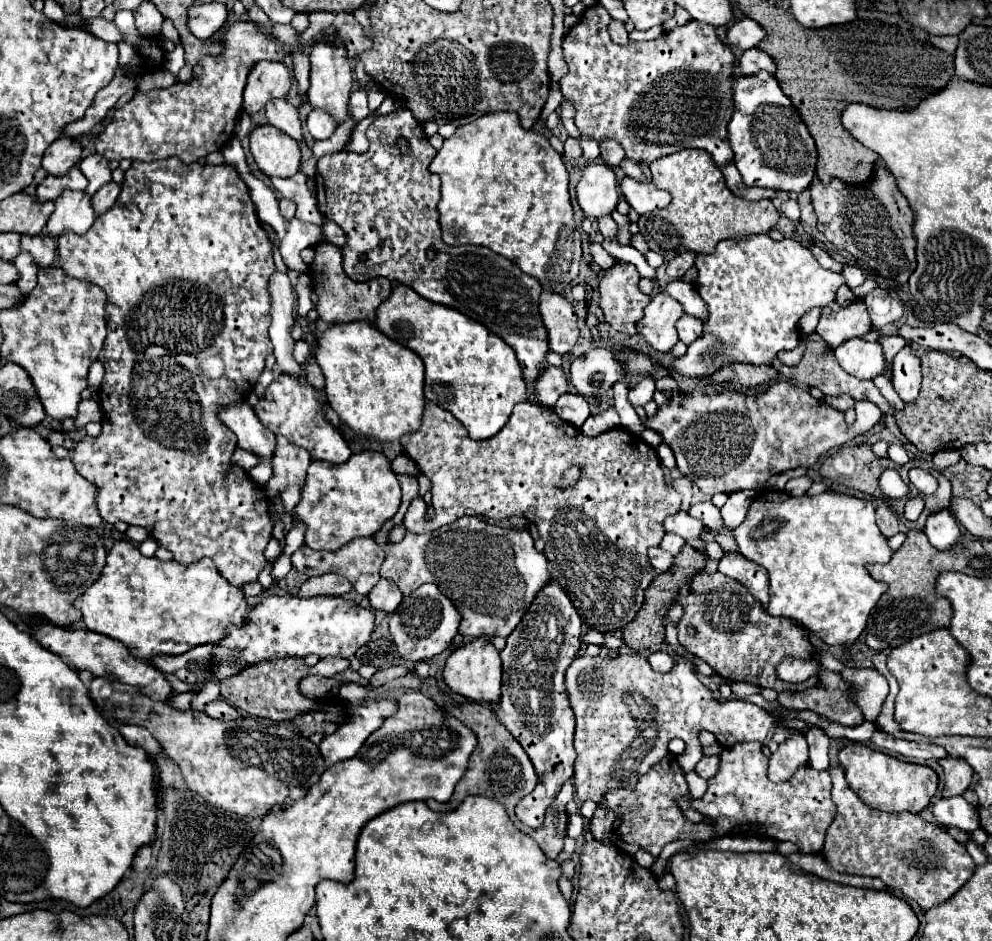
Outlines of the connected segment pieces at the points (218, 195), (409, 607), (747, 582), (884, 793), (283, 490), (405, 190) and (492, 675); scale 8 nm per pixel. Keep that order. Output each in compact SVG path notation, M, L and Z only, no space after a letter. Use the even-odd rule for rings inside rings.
M178 157L148 161L148 163L134 161L132 167L126 171L122 193L118 195L114 207L98 215L92 227L88 229L88 233L82 235L64 233L64 237L58 237L58 255L60 255L60 267L70 277L82 281L86 279L88 283L102 287L108 297L106 299L108 335L100 351L100 361L104 363L106 375L98 391L106 425L102 425L102 433L98 437L82 439L72 453L76 471L88 483L98 487L96 505L104 525L114 525L118 521L124 521L128 525L144 527L160 547L174 553L174 561L178 563L196 563L204 557L210 557L216 563L218 573L236 587L256 581L260 569L266 563L264 549L272 539L272 529L274 529L274 523L270 519L270 499L264 493L264 487L256 485L248 477L248 473L230 465L230 457L236 449L236 435L228 427L224 427L216 417L220 405L232 403L236 399L246 399L246 395L254 389L254 383L264 369L266 357L272 353L272 341L268 337L268 327L270 327L268 277L272 277L276 267L272 259L272 243L268 241L268 233L262 229L260 219L256 217L256 209L250 199L248 187L244 185L244 181L240 179L240 175L232 165L218 165L218 167L200 165L200 163L184 165L182 161L178 161Z
M426 583L402 599L400 609L392 613L388 625L400 657L408 663L418 663L440 655L452 645L452 639L456 637L460 627L460 613L456 613L452 601L446 595L442 595L436 585Z
M726 553L724 559L720 561L720 573L742 583L766 609L766 605L768 605L768 573L760 565L748 561L742 555Z
M850 743L844 749L840 749L838 759L846 771L852 791L856 791L858 797L868 807L874 807L880 811L920 813L924 807L928 807L928 803L936 793L936 773L930 767L900 761L896 757L884 755L860 743Z
M276 435L276 455L272 457L274 477L266 485L266 493L270 497L278 495L286 511L292 511L300 501L300 483L306 481L308 465L310 453L306 449Z
M400 107L394 113L376 115L366 129L366 137L370 141L366 153L338 151L318 159L316 197L318 201L324 199L324 217L344 229L346 245L342 247L342 255L346 275L352 281L368 281L372 277L396 279L424 299L452 307L488 327L516 351L526 379L528 401L540 405L532 393L532 385L538 371L548 365L546 355L550 349L538 311L542 293L538 279L486 247L450 247L442 241L436 209L440 201L440 177L428 171L436 149L428 143L422 123L410 109ZM400 137L408 141L408 153L402 153L396 145ZM430 249L436 251L432 261L426 257Z
M478 637L462 647L458 647L448 659L442 671L444 683L458 695L468 697L476 703L500 703L500 687L502 687L502 659L498 649L492 645L490 639Z

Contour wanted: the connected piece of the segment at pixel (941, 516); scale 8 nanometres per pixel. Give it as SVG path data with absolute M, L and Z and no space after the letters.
M950 511L932 513L926 519L924 533L926 533L928 541L940 551L950 549L952 545L956 545L960 541L960 527L958 527L958 521L952 517Z

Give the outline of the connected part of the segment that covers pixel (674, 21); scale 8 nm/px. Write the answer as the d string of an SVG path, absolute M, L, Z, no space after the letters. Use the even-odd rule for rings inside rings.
M676 7L676 13L674 13L674 17L668 21L668 23L664 23L662 27L664 27L664 31L670 31L672 27L678 27L678 25L684 25L684 23L688 23L690 21L690 17L688 17L688 13L684 11L684 9L680 9L680 7Z

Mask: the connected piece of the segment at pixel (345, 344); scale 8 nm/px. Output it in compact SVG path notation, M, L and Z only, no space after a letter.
M370 321L330 325L318 339L316 361L326 377L326 395L340 421L356 435L396 441L420 427L424 413L424 365L408 347L384 337Z

